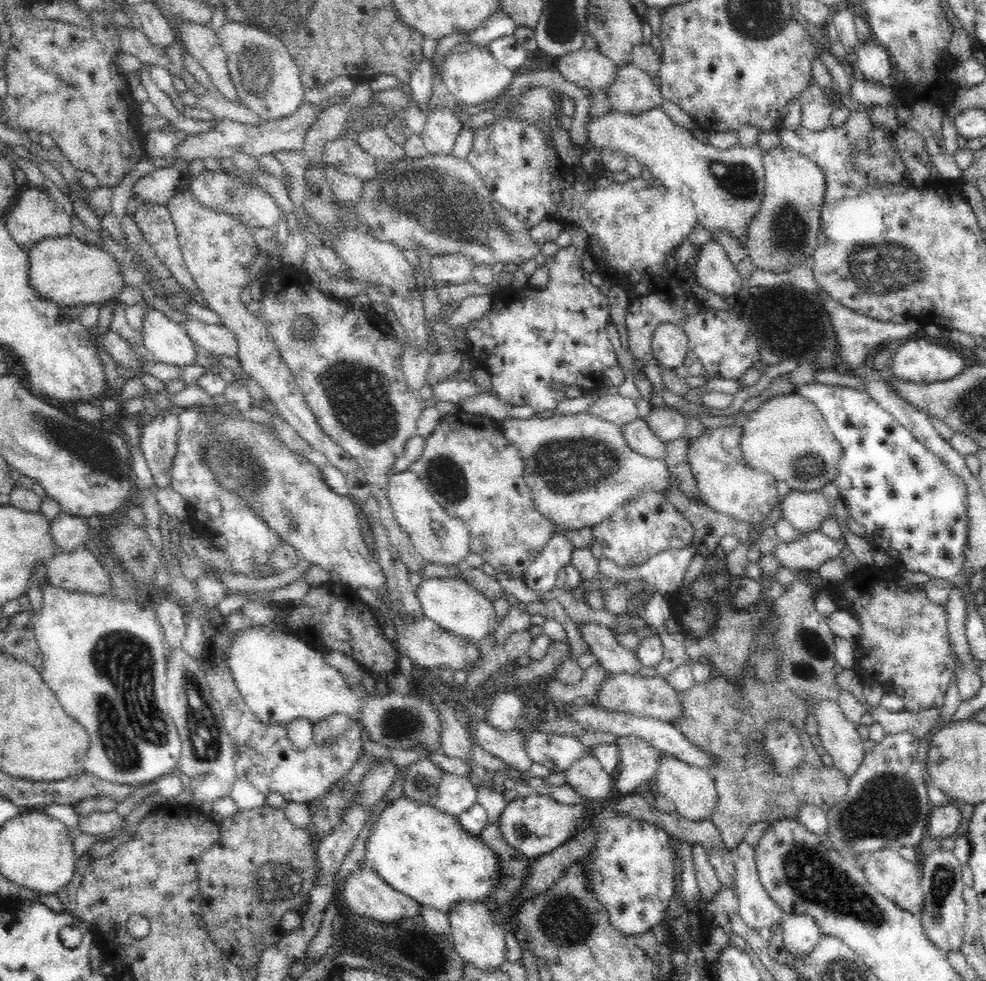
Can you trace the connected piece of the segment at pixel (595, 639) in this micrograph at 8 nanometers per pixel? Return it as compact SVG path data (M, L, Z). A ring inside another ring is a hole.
M576 622L582 639L608 674L637 675L643 667L632 649L617 644L614 629L594 622Z

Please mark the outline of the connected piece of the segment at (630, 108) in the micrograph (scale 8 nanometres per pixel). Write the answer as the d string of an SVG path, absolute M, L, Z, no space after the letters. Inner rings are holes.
M631 63L619 68L616 81L605 90L612 109L622 114L643 114L664 102L653 78Z

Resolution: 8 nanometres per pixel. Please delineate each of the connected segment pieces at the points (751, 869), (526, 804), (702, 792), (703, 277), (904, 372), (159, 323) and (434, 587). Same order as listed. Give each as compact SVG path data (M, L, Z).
M742 841L733 852L737 873L736 891L739 896L739 913L742 920L750 929L756 930L764 926L773 928L774 924L781 924L787 917L786 911L782 910L762 887L754 863L754 847Z
M531 791L526 798L508 802L499 817L499 831L504 841L529 859L552 852L554 848L570 842L579 833L579 827L586 822L588 804L564 804L550 796Z
M660 750L660 762L658 770L652 779L653 786L658 794L664 796L669 802L674 803L678 814L692 822L710 820L715 814L716 806L719 804L719 795L711 774L690 766L675 756Z
M711 240L702 246L694 268L697 288L712 291L722 297L732 296L743 288L743 278L730 260L722 243Z
M917 336L901 341L892 358L891 370L901 379L929 383L954 378L966 370L968 357L954 347L938 346Z
M151 308L144 318L142 344L154 354L156 362L174 364L181 368L196 362L196 345L186 327L176 324Z
M428 578L416 587L416 595L422 610L420 613L431 618L444 630L464 637L470 642L480 642L498 628L498 619L494 611L494 601L488 600L480 590L459 578Z

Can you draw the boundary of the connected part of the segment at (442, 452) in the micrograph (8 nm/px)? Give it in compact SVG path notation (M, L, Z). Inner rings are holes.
M454 410L441 417L433 432L425 437L421 455L409 466L448 515L467 524L471 530L471 552L480 555L484 562L500 573L513 577L522 576L535 564L548 540L560 529L537 510L532 499L532 488L527 483L526 468L519 446L504 437L503 430L498 428L498 421L463 410Z

